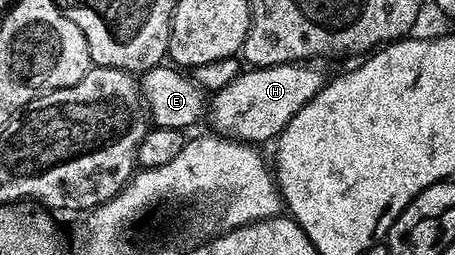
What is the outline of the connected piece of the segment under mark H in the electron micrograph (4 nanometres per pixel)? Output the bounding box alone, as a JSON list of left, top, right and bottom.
[206,62,326,143]

